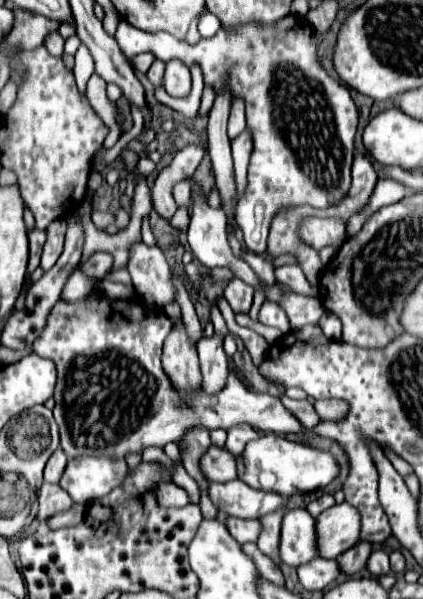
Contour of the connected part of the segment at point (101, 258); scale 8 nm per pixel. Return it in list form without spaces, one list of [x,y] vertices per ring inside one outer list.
[[[93,253],[87,261],[83,271],[91,277],[91,279],[103,279],[105,273],[113,267],[113,257],[109,253]]]

